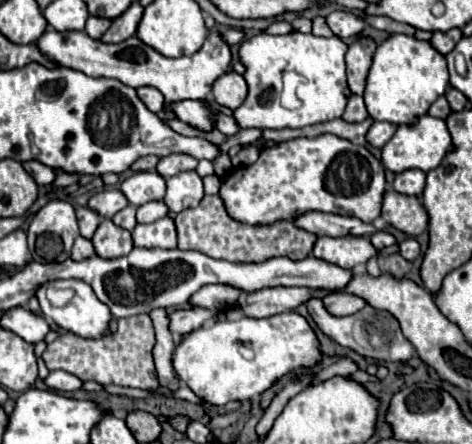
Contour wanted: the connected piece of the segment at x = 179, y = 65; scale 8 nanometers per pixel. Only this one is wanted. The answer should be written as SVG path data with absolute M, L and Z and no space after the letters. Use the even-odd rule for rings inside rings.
M48 30L44 36L36 42L42 56L52 60L56 66L66 66L72 70L80 70L88 76L106 76L116 78L124 82L126 86L140 88L140 86L152 86L164 94L166 102L180 102L180 100L206 100L212 94L212 84L216 78L226 74L230 70L230 48L220 38L220 34L212 32L204 46L188 56L182 58L166 58L158 54L154 48L146 46L136 36L118 42L118 44L106 44L100 40L92 40L86 32L56 32Z

